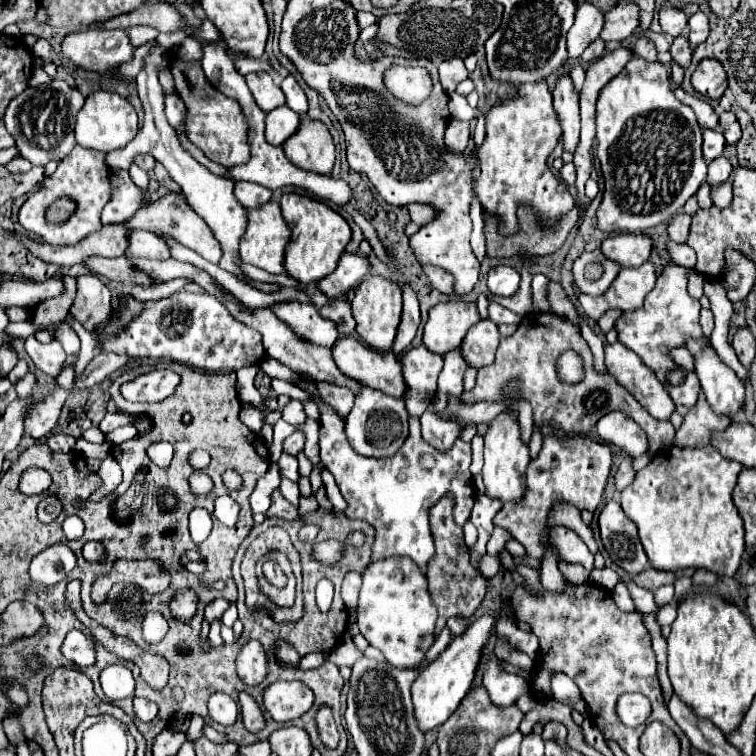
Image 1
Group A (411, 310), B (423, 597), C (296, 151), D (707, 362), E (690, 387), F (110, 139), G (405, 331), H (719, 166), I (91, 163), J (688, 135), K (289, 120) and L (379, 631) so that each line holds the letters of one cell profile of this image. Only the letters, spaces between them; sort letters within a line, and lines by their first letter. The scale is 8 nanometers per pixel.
A G
B L
C
D
E
F
H
I
J
K

